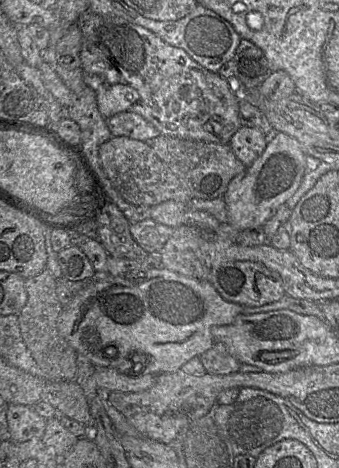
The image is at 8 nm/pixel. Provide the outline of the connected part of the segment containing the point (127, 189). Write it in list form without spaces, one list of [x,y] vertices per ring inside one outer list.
[[[112,136],[100,146],[99,159],[111,185],[127,202],[151,207],[174,200],[189,206],[192,195],[188,187],[159,159],[148,143],[126,136]]]

